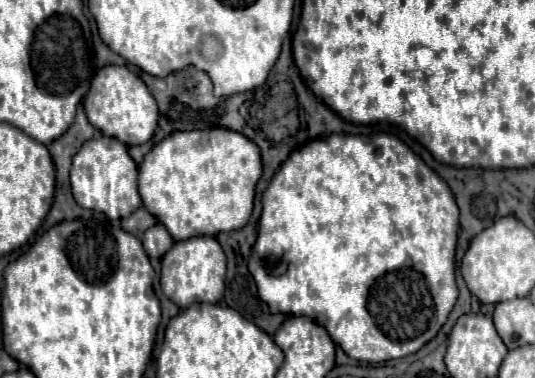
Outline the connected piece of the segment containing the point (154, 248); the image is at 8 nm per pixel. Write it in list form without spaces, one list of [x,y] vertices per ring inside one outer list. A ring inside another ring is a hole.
[[[156,224],[144,232],[142,244],[144,244],[144,250],[148,252],[150,258],[162,258],[172,248],[174,240],[168,234],[168,230],[164,230],[162,224]]]

